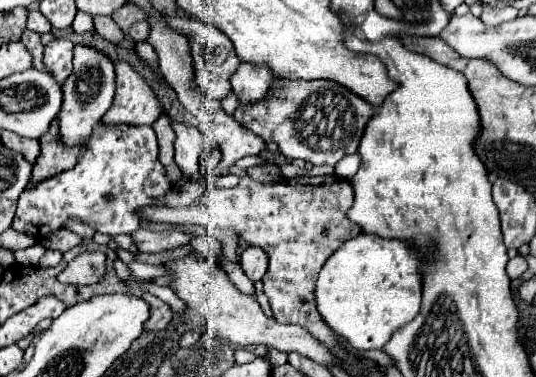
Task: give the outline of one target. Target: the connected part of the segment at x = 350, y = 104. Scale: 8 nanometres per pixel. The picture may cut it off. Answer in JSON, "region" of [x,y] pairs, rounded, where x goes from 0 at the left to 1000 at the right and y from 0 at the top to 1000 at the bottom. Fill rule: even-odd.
{"region":[[[511,204],[496,257],[470,273],[444,273],[437,316],[489,363],[496,379],[519,379],[519,395],[537,422],[563,422],[586,438],[623,443],[634,416],[664,401],[690,300],[698,300],[698,284],[634,220],[608,210],[541,215]]]}

